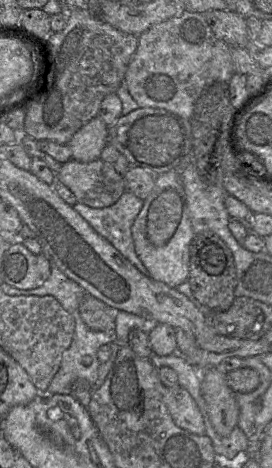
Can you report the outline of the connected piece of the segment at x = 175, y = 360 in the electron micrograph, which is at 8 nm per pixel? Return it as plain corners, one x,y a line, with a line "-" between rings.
173,353
168,356
158,356
152,354
149,358
150,362
157,369
166,366
173,369
178,376
178,384
187,390
195,400
201,414
208,416
204,398
201,394
201,378
200,372
196,368
188,364
179,353

